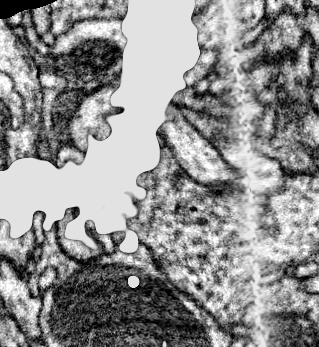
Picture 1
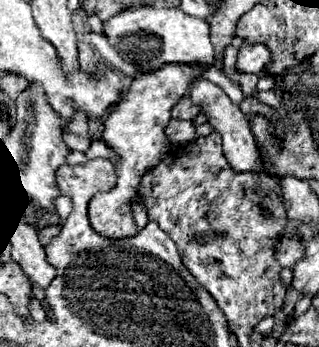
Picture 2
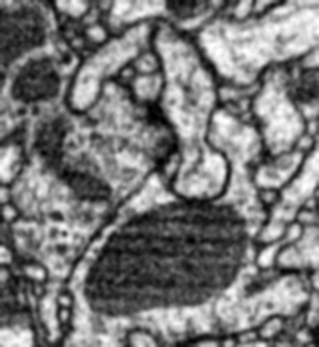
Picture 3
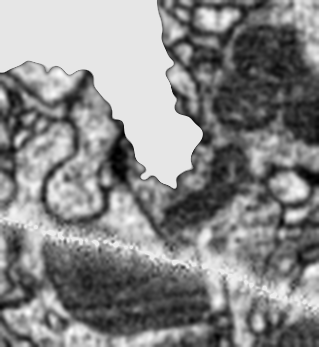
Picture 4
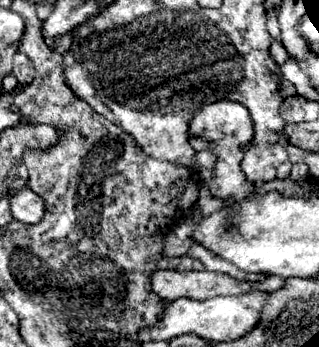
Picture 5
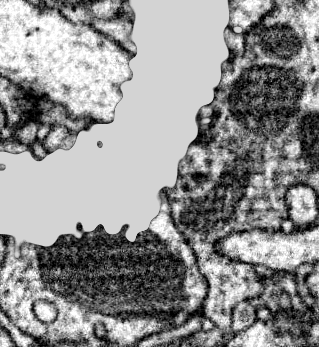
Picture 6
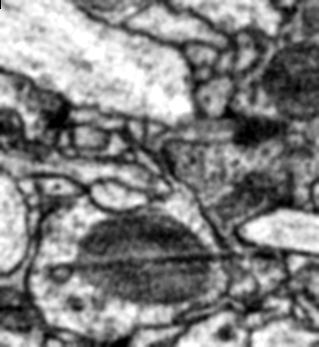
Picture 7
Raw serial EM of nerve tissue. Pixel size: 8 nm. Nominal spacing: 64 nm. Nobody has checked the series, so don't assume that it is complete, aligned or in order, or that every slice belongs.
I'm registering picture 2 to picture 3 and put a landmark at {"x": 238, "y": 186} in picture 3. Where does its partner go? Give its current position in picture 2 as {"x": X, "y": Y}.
{"x": 76, "y": 221}

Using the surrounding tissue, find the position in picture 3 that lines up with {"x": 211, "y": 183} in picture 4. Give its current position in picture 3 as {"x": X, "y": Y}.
{"x": 66, "y": 160}

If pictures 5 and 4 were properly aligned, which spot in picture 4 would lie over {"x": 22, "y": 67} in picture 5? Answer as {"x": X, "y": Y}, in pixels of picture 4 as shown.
{"x": 255, "y": 324}

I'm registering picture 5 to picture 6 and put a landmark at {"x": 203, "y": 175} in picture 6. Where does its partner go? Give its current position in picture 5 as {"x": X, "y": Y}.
{"x": 117, "y": 193}

